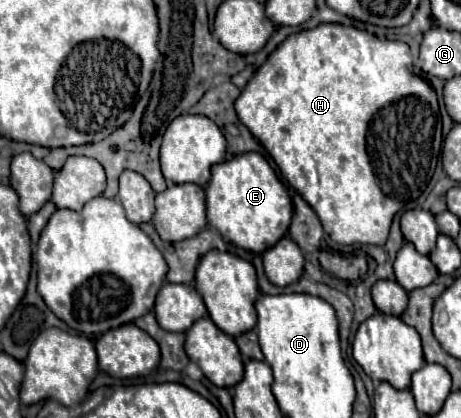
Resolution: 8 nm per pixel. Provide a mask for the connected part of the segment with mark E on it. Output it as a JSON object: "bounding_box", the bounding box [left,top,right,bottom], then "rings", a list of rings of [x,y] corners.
{"bounding_box":[206,152,292,254],"rings":[[[248,152],[212,168],[212,178],[206,186],[206,216],[208,224],[214,226],[224,240],[262,254],[286,236],[292,220],[292,200],[264,156]]]}

